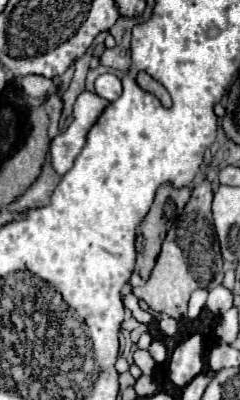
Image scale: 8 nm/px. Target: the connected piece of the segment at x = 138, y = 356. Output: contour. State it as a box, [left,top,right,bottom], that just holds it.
[133,349,156,376]

